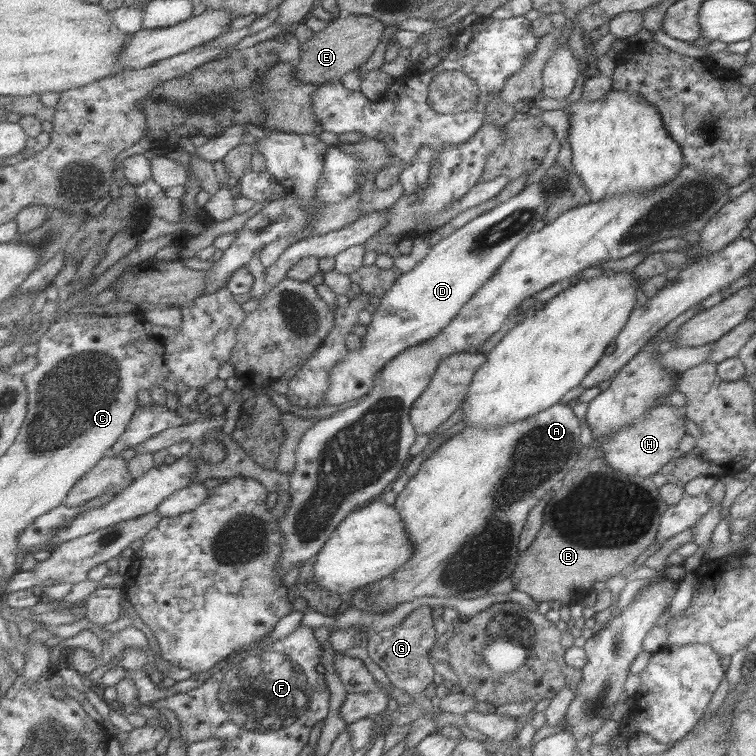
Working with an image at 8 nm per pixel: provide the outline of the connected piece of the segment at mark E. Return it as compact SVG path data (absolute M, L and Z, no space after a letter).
M342 14L333 18L328 25L317 31L303 45L303 54L297 60L297 80L307 84L323 84L343 78L347 72L363 66L379 42L386 39L383 30L387 24L369 15Z

